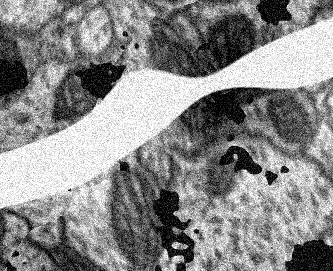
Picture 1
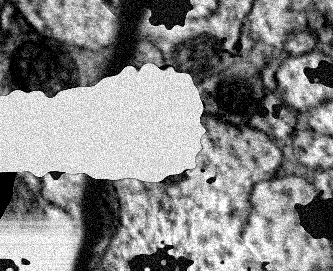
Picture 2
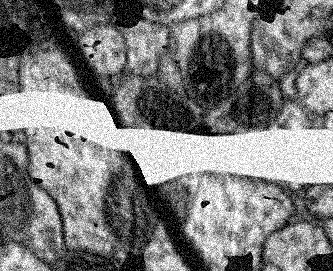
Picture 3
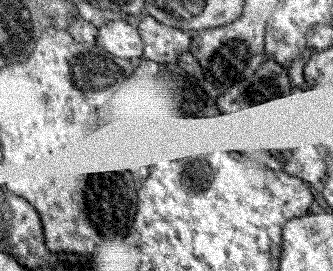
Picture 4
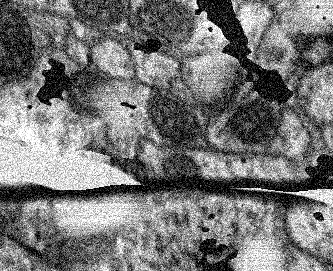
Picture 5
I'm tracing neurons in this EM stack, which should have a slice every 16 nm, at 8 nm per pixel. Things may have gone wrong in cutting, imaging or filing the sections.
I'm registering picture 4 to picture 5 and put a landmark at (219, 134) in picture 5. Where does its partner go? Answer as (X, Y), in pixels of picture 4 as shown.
(230, 104)

